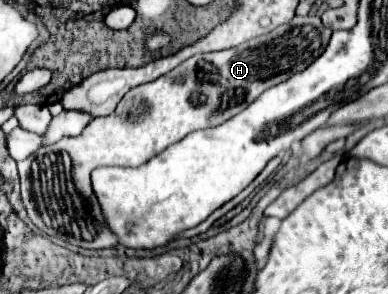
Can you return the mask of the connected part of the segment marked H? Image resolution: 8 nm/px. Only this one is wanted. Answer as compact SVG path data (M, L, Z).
M296 16L290 24L278 26L270 34L264 34L260 38L254 38L242 46L222 50L222 52L210 52L210 54L196 54L182 62L172 72L160 76L154 82L142 84L132 88L118 104L114 114L94 118L80 136L76 138L64 138L56 144L40 148L30 158L18 162L18 172L22 180L22 202L28 210L30 220L46 232L48 236L60 238L68 244L80 246L80 248L112 248L116 246L116 234L104 224L104 212L100 208L100 202L96 200L96 194L92 192L90 174L98 166L142 166L152 156L166 150L170 144L180 142L184 136L188 136L194 130L218 126L224 120L236 116L236 112L242 112L250 102L254 102L264 90L268 90L274 84L280 84L290 78L290 74L304 70L310 66L328 46L332 36L332 30L326 28L318 16L300 18Z

